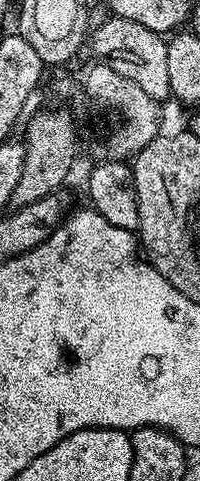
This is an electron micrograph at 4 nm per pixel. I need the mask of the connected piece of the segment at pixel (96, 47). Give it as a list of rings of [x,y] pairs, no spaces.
[[[107,17],[96,31],[94,28],[89,45],[90,43],[98,60],[108,62],[111,69],[140,86],[149,97],[160,103],[170,98],[167,42],[158,32],[145,29],[145,25],[137,25],[137,21]]]

